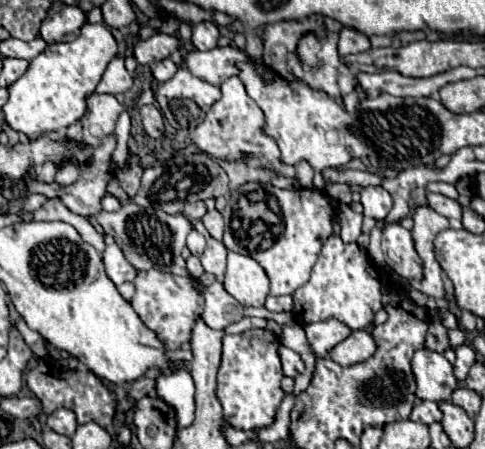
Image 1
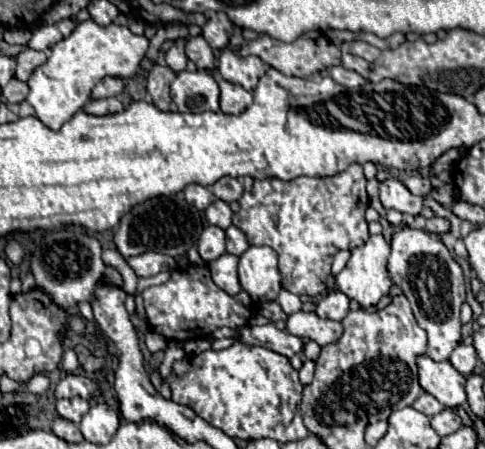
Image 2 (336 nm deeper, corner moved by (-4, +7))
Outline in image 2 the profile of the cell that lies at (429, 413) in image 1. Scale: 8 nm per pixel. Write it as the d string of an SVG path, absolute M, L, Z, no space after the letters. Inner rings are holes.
M422 393L416 401L414 401L414 405L412 405L416 411L422 411L424 415L428 415L428 417L432 417L432 415L436 415L436 413L440 413L440 411L444 411L446 407L442 405L442 403L438 403L430 393Z

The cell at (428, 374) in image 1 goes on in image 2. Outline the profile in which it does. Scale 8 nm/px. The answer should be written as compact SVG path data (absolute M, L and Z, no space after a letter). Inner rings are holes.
M400 227L392 235L388 273L394 285L398 285L410 301L418 325L428 333L426 355L434 361L446 361L460 343L460 307L466 301L466 287L460 265L450 255L440 237L434 237L422 229Z

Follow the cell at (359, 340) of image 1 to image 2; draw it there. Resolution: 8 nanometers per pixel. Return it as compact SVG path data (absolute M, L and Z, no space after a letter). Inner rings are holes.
M296 311L286 317L286 331L296 337L308 337L318 345L328 345L342 335L342 325L338 321L322 319L316 313Z

